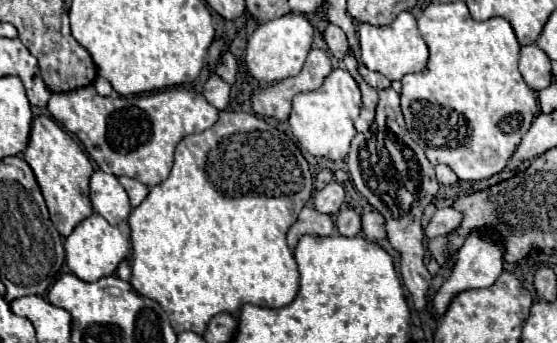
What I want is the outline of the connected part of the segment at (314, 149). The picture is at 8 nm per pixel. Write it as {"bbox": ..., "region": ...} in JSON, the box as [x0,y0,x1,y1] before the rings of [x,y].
{"bbox":[290,69,360,161],"region":[[[334,69],[322,83],[320,89],[310,93],[300,93],[292,101],[290,129],[298,139],[300,147],[304,147],[314,157],[324,157],[330,161],[344,159],[350,151],[350,141],[356,135],[354,119],[360,115],[360,89],[348,71]]]}

